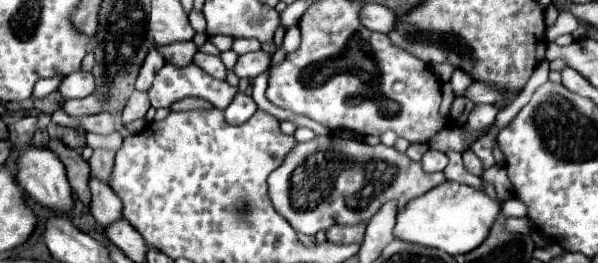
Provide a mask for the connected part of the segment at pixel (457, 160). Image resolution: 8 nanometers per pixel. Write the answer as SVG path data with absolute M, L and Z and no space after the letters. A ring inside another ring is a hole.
M451 151L451 153L447 153L447 157L449 157L449 171L443 171L447 181L457 181L457 183L465 183L465 185L473 185L473 187L483 189L481 177L475 177L469 171L465 171L459 151Z

